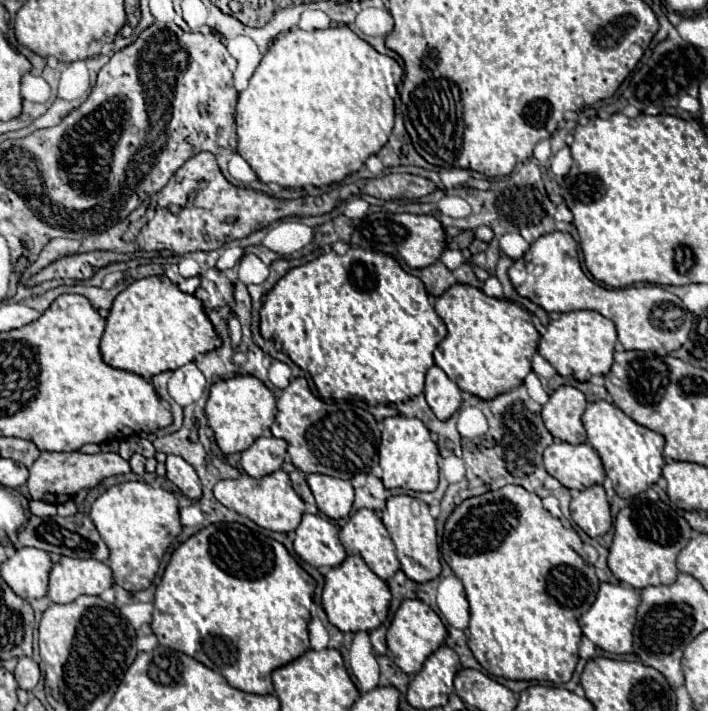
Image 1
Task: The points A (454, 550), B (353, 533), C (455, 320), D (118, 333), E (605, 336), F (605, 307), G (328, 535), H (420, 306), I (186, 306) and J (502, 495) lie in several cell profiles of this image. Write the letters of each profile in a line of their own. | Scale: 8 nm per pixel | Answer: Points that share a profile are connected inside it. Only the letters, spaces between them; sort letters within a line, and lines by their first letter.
A J
B
C
D I
E
F
G
H

